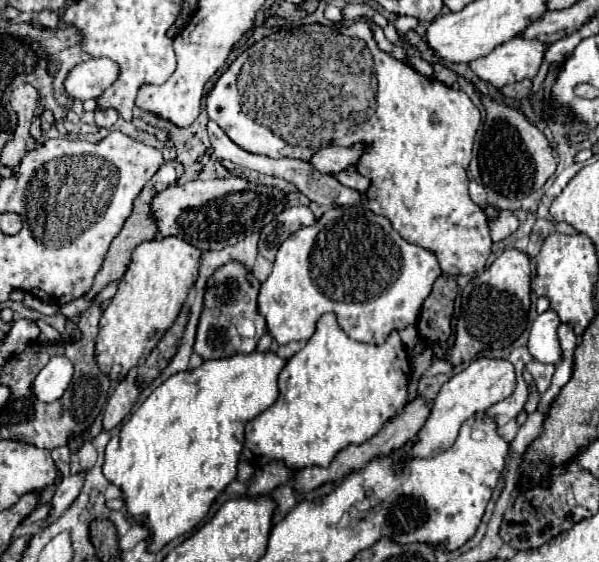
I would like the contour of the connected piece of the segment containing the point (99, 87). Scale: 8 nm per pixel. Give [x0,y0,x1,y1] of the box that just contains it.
[65,59,119,101]

